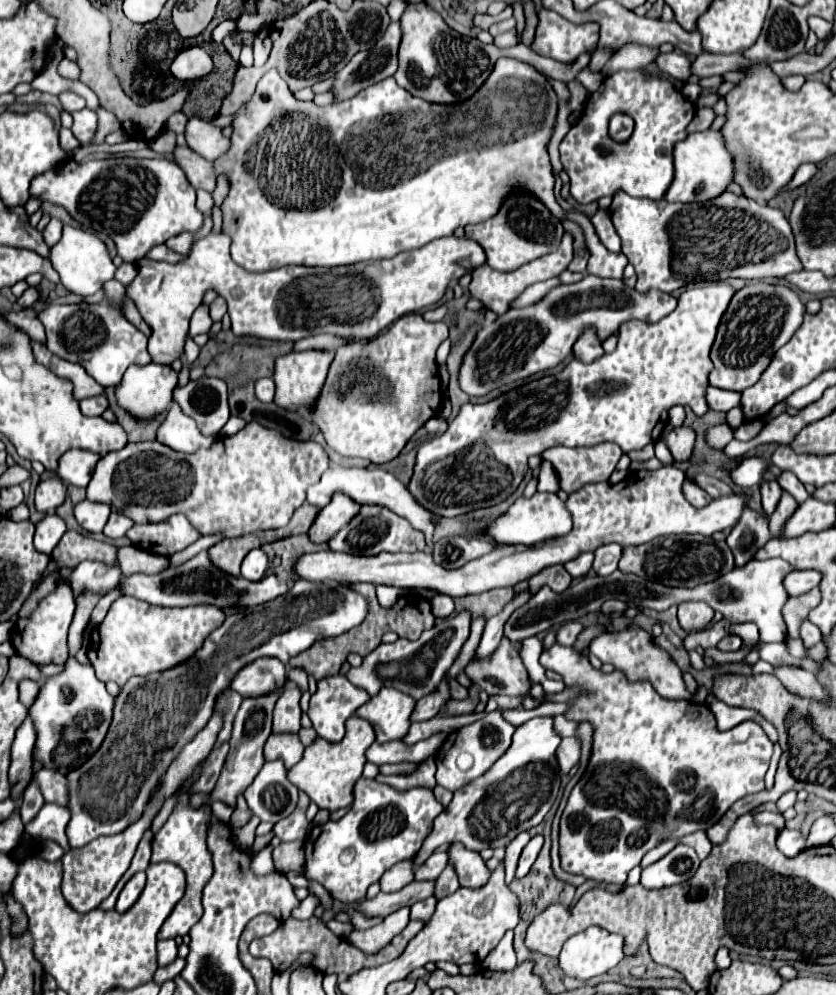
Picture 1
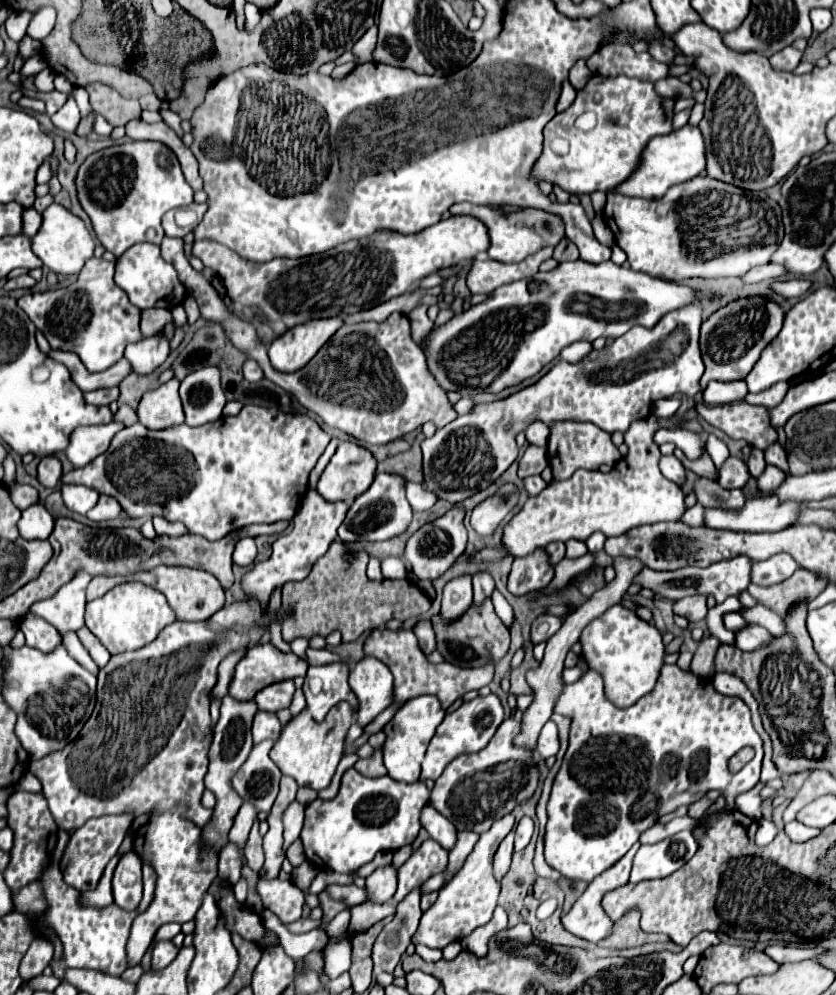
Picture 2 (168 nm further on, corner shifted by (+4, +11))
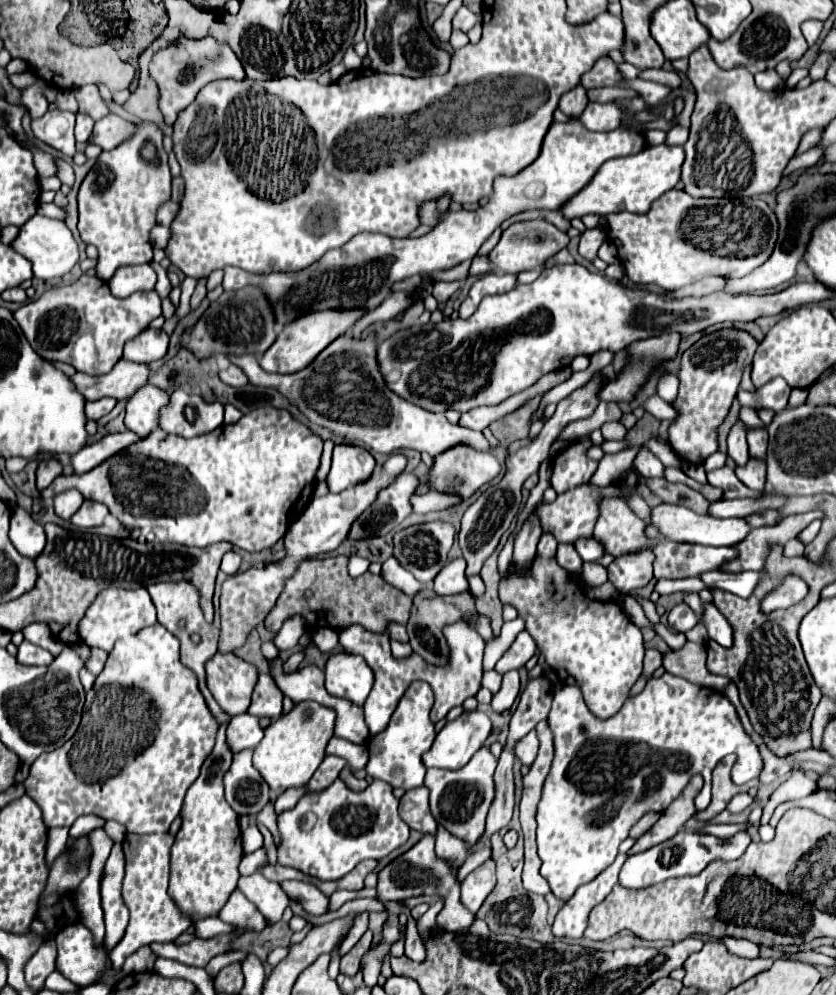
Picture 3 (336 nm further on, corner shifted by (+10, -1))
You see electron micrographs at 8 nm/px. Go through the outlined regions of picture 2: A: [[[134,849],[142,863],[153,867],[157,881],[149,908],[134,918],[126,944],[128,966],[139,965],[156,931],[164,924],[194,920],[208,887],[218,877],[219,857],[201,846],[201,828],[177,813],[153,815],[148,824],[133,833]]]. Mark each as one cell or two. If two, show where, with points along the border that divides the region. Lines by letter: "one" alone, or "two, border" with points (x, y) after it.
A: one

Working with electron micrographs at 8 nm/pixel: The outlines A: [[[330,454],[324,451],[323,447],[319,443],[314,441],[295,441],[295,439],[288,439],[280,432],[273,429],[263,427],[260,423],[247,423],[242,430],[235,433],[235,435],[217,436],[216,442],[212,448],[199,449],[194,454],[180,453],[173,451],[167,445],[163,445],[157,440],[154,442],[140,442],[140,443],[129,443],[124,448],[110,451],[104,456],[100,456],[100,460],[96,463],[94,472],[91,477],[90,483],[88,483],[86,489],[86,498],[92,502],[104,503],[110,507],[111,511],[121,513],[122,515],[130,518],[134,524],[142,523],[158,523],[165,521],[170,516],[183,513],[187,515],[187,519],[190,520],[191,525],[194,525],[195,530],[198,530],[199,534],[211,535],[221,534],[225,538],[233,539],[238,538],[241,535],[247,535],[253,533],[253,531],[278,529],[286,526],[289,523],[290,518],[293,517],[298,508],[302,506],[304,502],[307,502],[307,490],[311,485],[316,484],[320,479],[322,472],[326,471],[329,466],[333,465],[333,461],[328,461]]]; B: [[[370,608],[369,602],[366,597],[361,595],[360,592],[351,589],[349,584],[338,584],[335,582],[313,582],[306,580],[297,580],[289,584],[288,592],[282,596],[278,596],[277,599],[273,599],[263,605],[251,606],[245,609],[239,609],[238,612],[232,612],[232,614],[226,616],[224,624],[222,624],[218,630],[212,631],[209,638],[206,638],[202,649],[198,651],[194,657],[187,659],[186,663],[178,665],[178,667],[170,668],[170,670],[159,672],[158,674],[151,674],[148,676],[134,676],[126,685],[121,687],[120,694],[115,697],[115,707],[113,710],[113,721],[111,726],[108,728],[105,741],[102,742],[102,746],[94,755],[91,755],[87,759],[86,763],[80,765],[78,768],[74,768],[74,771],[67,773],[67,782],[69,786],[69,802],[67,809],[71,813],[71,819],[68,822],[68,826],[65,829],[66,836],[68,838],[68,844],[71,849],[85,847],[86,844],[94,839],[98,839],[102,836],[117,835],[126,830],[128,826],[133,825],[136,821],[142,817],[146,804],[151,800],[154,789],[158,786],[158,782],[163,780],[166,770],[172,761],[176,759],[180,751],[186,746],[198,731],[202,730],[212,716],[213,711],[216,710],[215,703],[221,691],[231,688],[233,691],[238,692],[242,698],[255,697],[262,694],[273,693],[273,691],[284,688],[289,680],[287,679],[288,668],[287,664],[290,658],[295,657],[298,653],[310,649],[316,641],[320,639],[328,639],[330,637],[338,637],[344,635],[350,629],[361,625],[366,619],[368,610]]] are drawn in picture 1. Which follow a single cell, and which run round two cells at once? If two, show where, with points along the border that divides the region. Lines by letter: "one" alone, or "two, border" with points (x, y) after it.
A: one
B: two, border (286, 666), (275, 657), (261, 656), (255, 658), (248, 662), (234, 676), (229, 687)

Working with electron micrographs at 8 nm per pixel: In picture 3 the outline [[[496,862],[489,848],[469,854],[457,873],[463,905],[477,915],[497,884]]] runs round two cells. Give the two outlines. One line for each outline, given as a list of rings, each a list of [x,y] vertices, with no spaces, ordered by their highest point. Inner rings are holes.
[[[486,848],[486,850],[480,850],[480,852],[476,852],[476,854],[469,854],[467,856],[466,862],[462,864],[462,866],[459,868],[457,873],[457,882],[459,882],[459,886],[461,886],[461,883],[463,880],[466,879],[466,876],[473,872],[473,870],[476,870],[478,866],[481,866],[486,860],[489,860],[492,857],[492,851],[489,848]]]
[[[490,858],[470,872],[461,883],[462,903],[472,914],[477,915],[488,895],[494,891],[497,884],[496,867],[495,859]]]

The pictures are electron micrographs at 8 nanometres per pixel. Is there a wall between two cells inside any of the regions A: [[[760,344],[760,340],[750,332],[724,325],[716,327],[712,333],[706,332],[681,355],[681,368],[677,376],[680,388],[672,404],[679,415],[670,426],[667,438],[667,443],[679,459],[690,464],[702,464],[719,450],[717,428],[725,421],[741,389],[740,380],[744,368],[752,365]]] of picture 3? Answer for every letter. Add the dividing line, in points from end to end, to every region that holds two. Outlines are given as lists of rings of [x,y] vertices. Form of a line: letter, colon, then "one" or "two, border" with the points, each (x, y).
A: one

